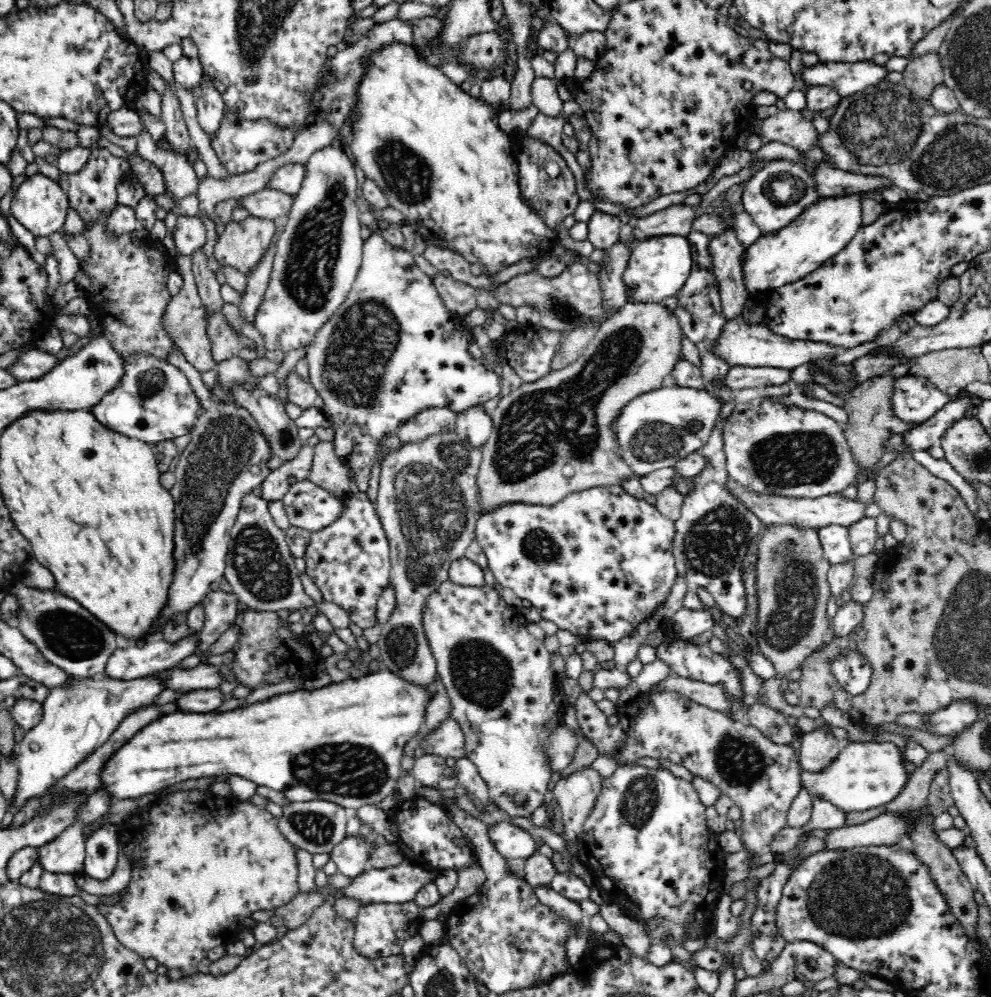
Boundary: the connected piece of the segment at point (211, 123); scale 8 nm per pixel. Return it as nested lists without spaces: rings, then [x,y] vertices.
[[[203,76],[200,86],[201,95],[195,104],[198,124],[210,137],[220,128],[220,121],[225,116],[226,107],[224,101],[222,101],[222,95],[211,84],[211,80],[207,76]]]

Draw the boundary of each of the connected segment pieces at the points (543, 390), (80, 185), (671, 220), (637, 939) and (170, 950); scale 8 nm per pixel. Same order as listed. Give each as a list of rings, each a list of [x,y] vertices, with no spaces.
[[[626,303],[599,326],[594,338],[590,340],[586,350],[574,361],[574,364],[560,370],[551,370],[546,376],[531,383],[522,383],[522,385],[514,391],[502,396],[498,404],[496,404],[495,410],[490,414],[493,429],[486,444],[481,448],[483,458],[477,477],[478,494],[480,496],[480,502],[478,503],[481,504],[479,507],[481,516],[492,512],[492,510],[496,510],[496,508],[500,508],[500,506],[508,506],[508,503],[528,503],[533,504],[533,506],[550,507],[553,506],[553,504],[559,503],[560,500],[564,500],[566,496],[574,494],[574,492],[584,492],[584,490],[588,490],[588,488],[622,486],[620,482],[626,482],[626,480],[630,480],[630,478],[639,478],[640,480],[642,476],[632,473],[632,468],[626,465],[626,461],[624,461],[622,455],[620,455],[620,443],[617,442],[615,432],[613,432],[615,418],[620,414],[622,408],[637,396],[668,384],[670,372],[672,372],[674,364],[680,359],[678,354],[680,354],[682,348],[682,334],[682,327],[680,327],[678,317],[674,314],[674,311],[670,311],[665,305],[662,305],[662,303]]]
[[[105,147],[90,149],[86,166],[76,174],[60,174],[60,186],[68,195],[69,205],[78,211],[86,223],[93,223],[102,213],[112,212],[119,204],[117,188],[124,179],[132,175],[128,160],[114,156]]]
[[[671,205],[646,217],[635,219],[632,236],[635,240],[658,235],[687,236],[692,232],[692,220],[696,217],[696,207]]]
[[[607,901],[600,907],[599,914],[612,931],[621,935],[623,946],[635,956],[647,959],[652,943],[648,933],[637,920],[634,920],[621,906]]]
[[[200,789],[181,790],[167,795],[158,796],[154,802],[144,807],[138,807],[128,823],[118,824],[120,834],[119,850],[124,852],[132,867],[131,880],[125,887],[126,894],[116,904],[100,904],[97,906],[103,913],[104,918],[112,926],[116,938],[120,944],[136,952],[143,960],[154,958],[159,965],[168,969],[180,969],[186,978],[200,974],[198,965],[201,960],[208,957],[208,952],[220,945],[234,942],[237,937],[238,926],[242,920],[250,917],[258,910],[272,910],[287,905],[296,893],[298,888],[298,865],[296,860],[296,847],[280,834],[278,829],[278,818],[266,808],[254,805],[250,801],[240,801],[238,798],[220,797],[212,793],[211,789],[201,791]]]

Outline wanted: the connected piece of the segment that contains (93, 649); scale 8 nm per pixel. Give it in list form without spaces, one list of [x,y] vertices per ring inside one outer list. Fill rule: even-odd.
[[[17,582],[10,590],[12,595],[18,599],[18,610],[22,616],[18,618],[18,625],[20,632],[32,643],[38,647],[42,656],[54,666],[58,666],[74,677],[91,677],[102,674],[108,658],[114,654],[118,649],[116,645],[116,634],[109,630],[109,628],[100,622],[92,613],[88,612],[86,608],[76,602],[74,599],[64,597],[59,591],[36,590],[36,588],[28,588],[22,582]]]

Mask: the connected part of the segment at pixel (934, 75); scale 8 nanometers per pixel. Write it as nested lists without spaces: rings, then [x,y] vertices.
[[[937,52],[912,57],[902,74],[901,83],[924,101],[930,100],[934,87],[944,84],[943,66]]]

